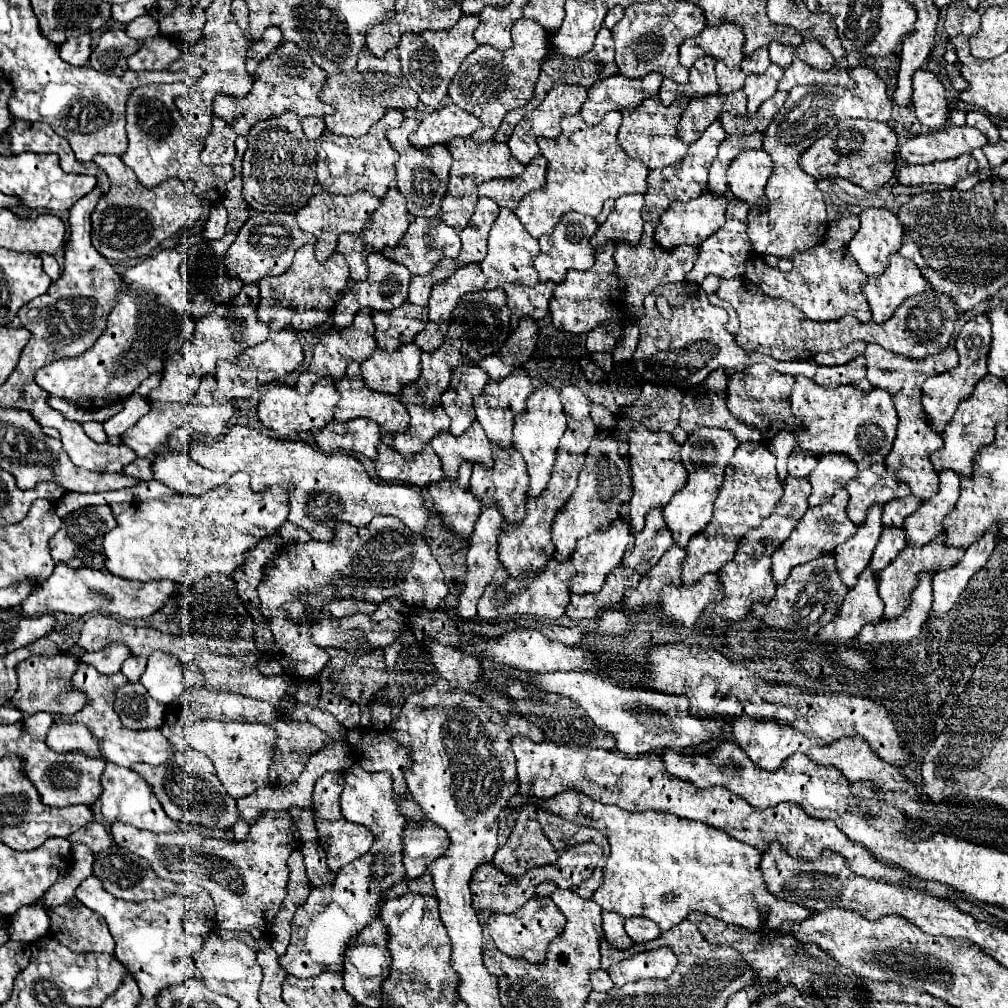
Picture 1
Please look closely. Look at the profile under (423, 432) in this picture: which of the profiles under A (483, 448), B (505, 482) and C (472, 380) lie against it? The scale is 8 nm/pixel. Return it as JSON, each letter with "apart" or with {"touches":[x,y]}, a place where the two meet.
{"A":{"touches":[438,434]},"B":"apart","C":{"touches":[447,415]}}

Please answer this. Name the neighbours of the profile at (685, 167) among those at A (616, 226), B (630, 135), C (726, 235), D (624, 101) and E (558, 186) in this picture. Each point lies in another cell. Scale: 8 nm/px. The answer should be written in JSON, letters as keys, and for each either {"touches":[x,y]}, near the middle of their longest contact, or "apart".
{"A":{"touches":[642,208]},"B":{"touches":[673,163]},"C":"apart","D":"apart","E":{"touches":[646,181]}}

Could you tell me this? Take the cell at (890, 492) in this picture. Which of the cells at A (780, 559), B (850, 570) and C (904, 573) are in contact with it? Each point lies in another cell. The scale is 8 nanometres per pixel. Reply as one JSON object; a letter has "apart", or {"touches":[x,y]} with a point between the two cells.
{"A":{"touches":[847,507]},"B":{"touches":[866,511]},"C":"apart"}

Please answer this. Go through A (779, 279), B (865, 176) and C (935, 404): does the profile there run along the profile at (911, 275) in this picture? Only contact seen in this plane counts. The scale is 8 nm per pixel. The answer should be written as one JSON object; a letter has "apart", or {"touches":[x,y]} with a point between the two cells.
{"A":{"touches":[866,298]},"B":"apart","C":"apart"}

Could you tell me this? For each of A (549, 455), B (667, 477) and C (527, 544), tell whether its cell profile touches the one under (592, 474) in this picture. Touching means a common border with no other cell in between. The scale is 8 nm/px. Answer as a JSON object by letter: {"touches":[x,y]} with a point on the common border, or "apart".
{"A":"apart","B":{"touches":[632,491]},"C":{"touches":[557,511]}}

